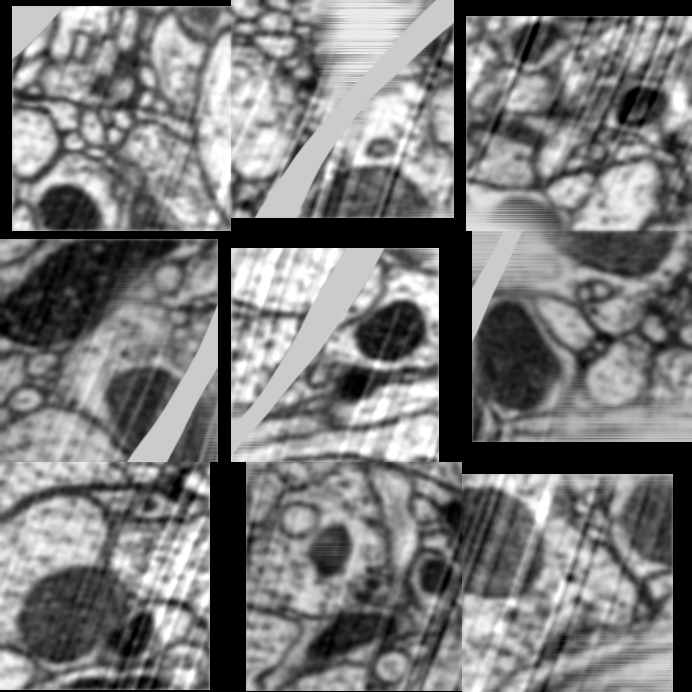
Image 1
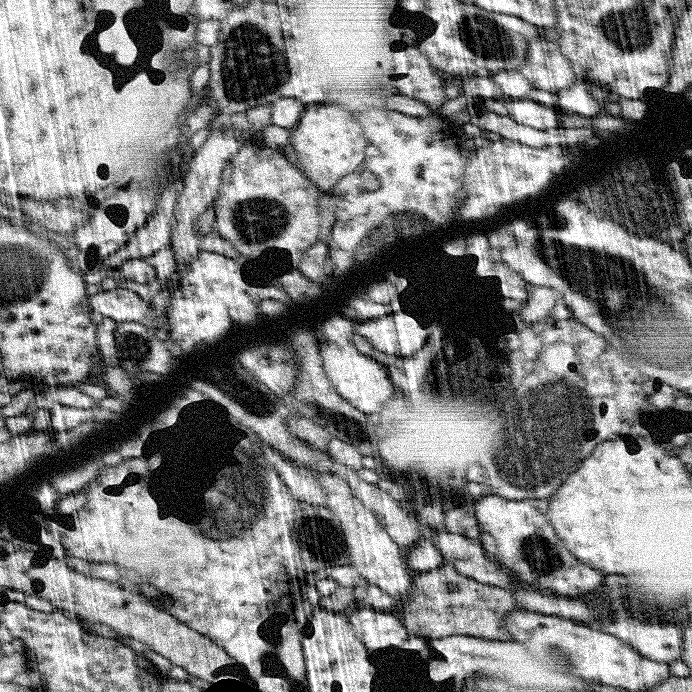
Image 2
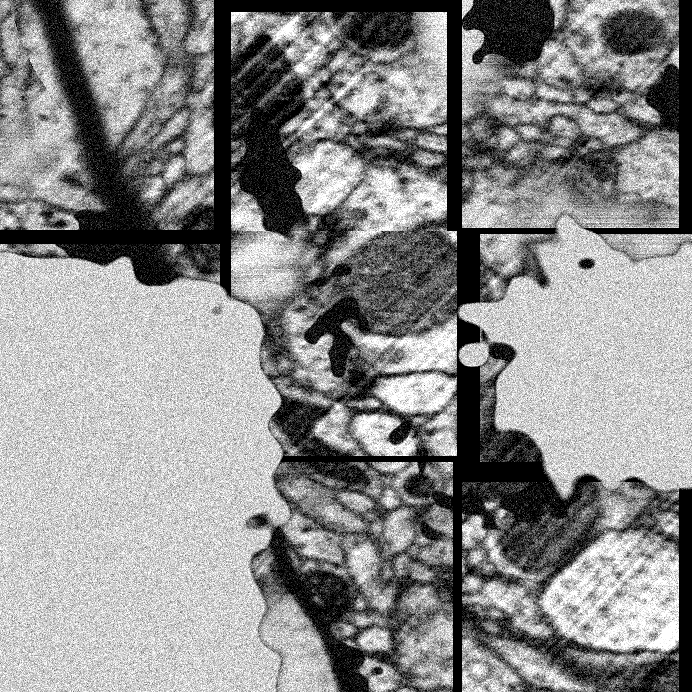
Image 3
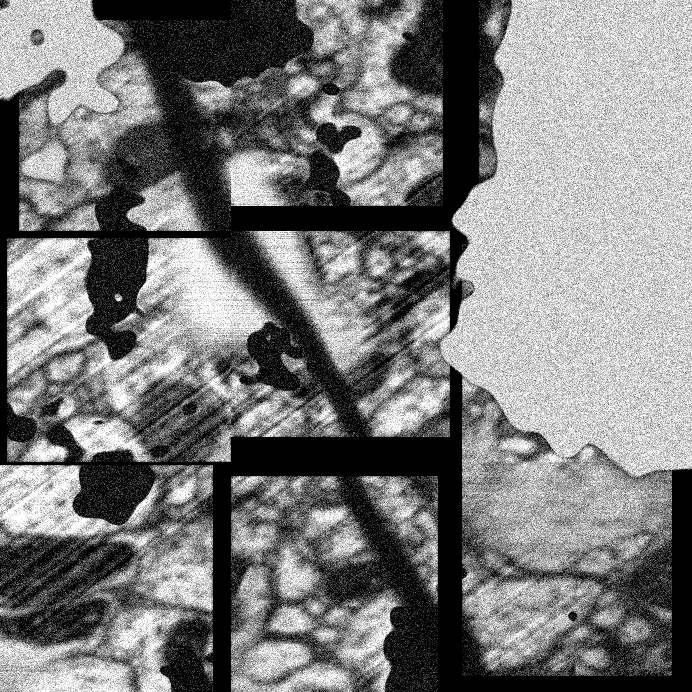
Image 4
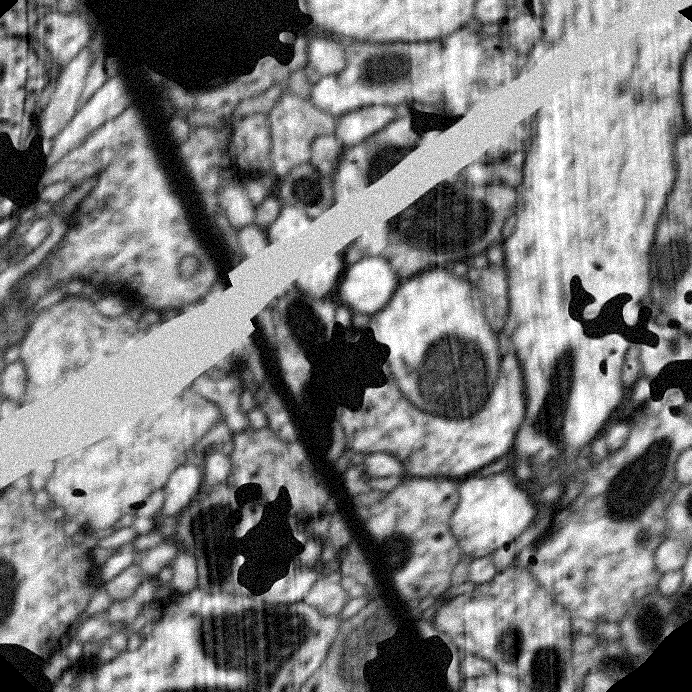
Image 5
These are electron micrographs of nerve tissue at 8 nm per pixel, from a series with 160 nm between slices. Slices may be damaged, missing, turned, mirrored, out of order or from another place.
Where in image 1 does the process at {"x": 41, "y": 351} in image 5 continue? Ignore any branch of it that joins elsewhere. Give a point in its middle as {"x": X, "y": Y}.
{"x": 665, "y": 506}

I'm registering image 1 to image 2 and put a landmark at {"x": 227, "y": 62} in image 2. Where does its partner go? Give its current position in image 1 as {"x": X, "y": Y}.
{"x": 130, "y": 81}

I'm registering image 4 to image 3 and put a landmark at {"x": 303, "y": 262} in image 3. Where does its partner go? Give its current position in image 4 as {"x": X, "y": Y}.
{"x": 354, "y": 236}

